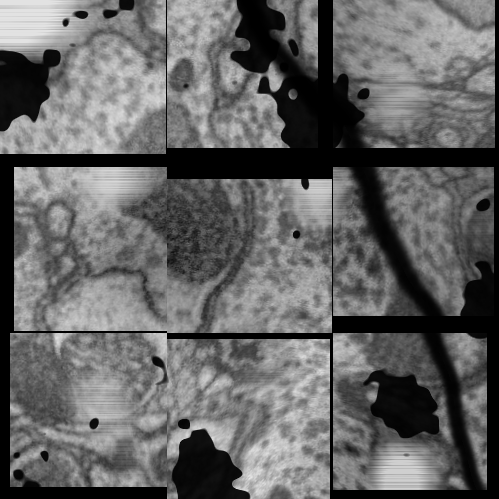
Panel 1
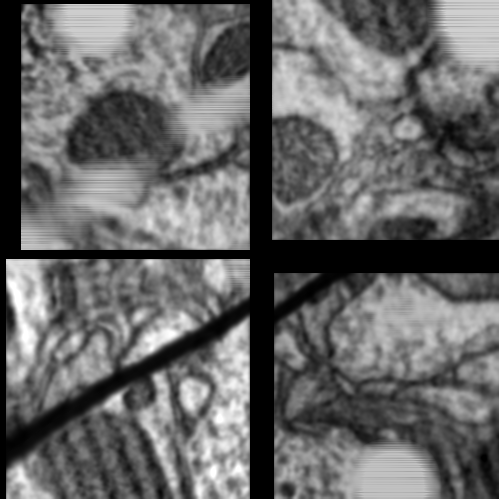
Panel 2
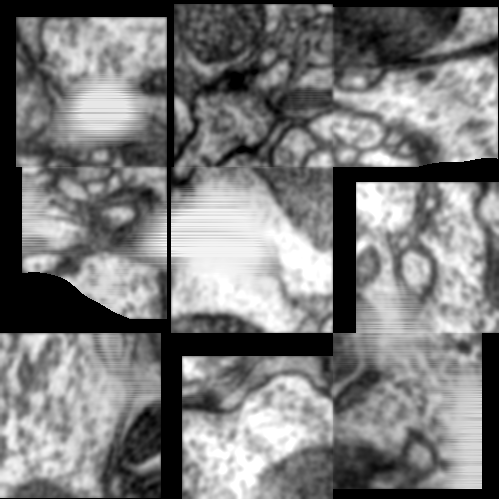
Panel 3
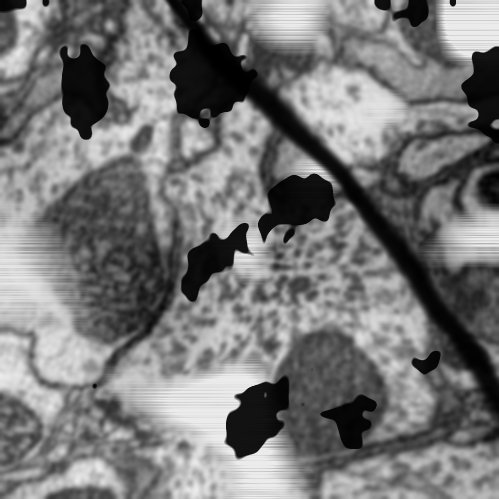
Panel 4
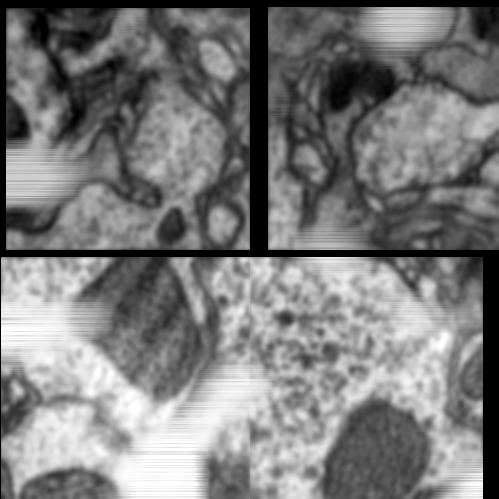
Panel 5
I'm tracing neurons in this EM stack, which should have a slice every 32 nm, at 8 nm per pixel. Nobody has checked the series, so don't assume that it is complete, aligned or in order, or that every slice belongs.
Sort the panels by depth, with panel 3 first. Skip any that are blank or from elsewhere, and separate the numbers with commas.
3, 2, 5, 1, 4

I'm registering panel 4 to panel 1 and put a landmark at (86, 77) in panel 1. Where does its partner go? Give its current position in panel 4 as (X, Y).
(40, 139)

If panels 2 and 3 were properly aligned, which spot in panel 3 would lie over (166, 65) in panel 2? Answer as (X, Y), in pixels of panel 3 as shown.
(89, 442)

